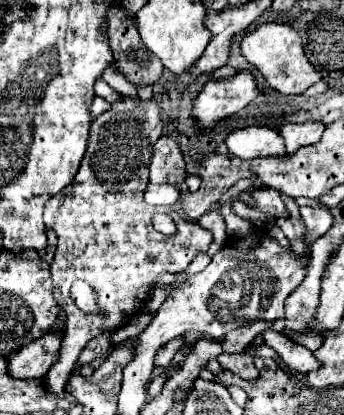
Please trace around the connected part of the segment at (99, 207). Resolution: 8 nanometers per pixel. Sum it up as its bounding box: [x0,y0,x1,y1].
[42,99,214,397]

